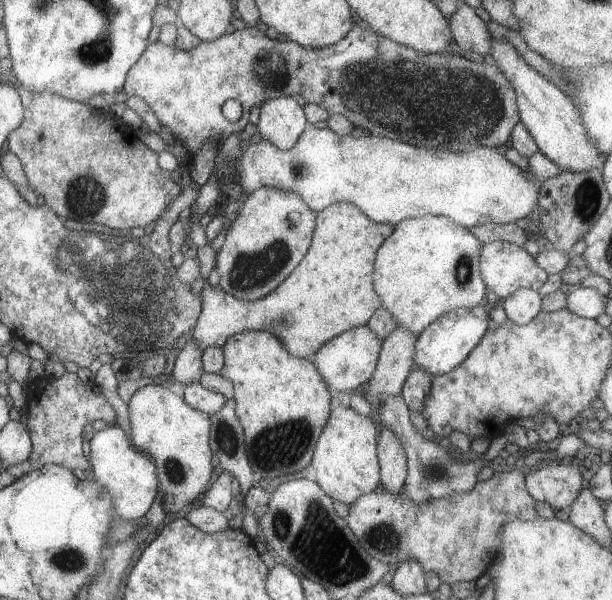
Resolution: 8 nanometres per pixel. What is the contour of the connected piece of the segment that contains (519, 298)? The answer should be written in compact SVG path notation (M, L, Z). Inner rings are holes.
M518 288L501 301L506 318L515 324L527 324L542 310L542 295L531 288Z

